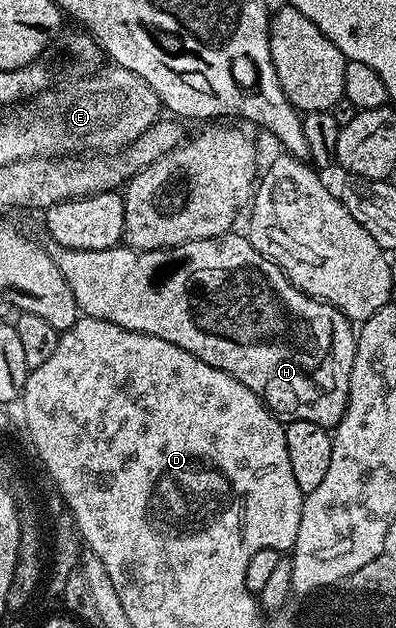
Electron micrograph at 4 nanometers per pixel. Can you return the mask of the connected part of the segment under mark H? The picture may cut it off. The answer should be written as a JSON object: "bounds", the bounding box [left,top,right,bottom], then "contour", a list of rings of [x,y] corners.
{"bounds":[45,231,355,427],"contour":[[[231,231],[175,249],[80,251],[50,243],[45,250],[60,267],[60,275],[72,287],[72,295],[76,295],[76,303],[85,316],[176,343],[176,347],[244,383],[283,422],[307,421],[327,427],[340,423],[349,403],[355,326],[335,305],[309,297],[294,286],[276,262],[252,247],[249,236]]]}

